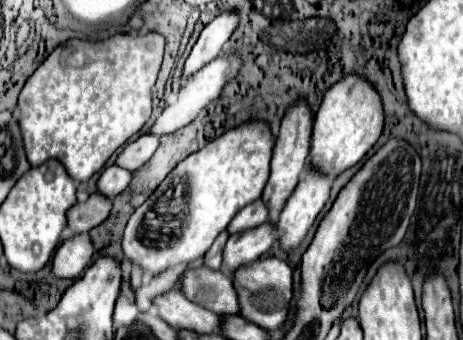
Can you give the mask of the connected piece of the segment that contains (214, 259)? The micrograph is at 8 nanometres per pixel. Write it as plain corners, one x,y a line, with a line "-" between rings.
224,230
224,232
220,232
218,234
218,238
214,240
214,244
210,246
210,250
206,252
206,266
208,268
212,268
212,270
218,270
220,268
220,264
222,264
222,248
224,248
224,244
226,244
226,240
228,240
228,232

